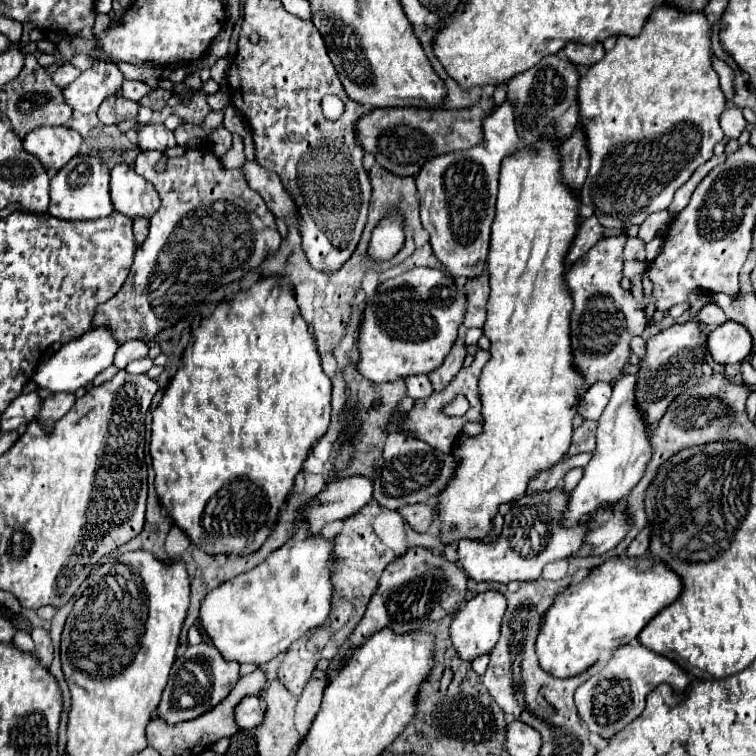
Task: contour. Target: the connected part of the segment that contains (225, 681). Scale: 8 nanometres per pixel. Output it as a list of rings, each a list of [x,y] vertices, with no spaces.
[[[202,642],[198,646],[188,646],[186,652],[180,658],[176,658],[176,662],[172,666],[168,686],[166,686],[166,690],[162,694],[162,702],[158,706],[158,716],[164,718],[168,724],[198,718],[198,716],[206,714],[208,710],[212,710],[214,706],[218,706],[226,698],[232,684],[238,682],[238,678],[240,678],[240,664],[220,658],[220,652],[210,642]]]

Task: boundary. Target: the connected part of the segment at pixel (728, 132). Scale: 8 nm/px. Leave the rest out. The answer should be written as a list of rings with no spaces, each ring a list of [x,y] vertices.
[[[728,104],[728,108],[722,114],[722,130],[726,138],[738,138],[740,132],[746,128],[746,120],[742,116],[742,110],[734,104]]]

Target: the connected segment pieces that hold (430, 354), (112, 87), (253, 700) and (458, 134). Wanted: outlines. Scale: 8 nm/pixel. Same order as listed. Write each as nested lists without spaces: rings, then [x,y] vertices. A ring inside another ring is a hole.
[[[414,268],[396,278],[390,278],[378,286],[374,298],[368,298],[364,310],[364,324],[360,328],[358,350],[362,360],[358,362],[358,372],[372,382],[394,382],[412,374],[430,374],[440,368],[448,352],[452,350],[458,330],[464,324],[466,314],[466,294],[464,290],[448,278],[442,270],[434,268]]]
[[[90,56],[90,60],[92,66],[64,88],[66,102],[82,114],[96,112],[104,98],[116,94],[124,82],[124,76],[116,64],[98,60],[94,56]]]
[[[246,696],[236,708],[236,722],[242,730],[256,730],[256,726],[264,722],[264,708],[260,698]]]
[[[482,96],[478,104],[462,110],[424,110],[424,108],[376,108],[356,122],[356,142],[374,154],[376,164],[398,176],[416,176],[428,158],[454,150],[468,150],[482,142],[482,120],[494,102]],[[408,122],[408,124],[406,124]]]

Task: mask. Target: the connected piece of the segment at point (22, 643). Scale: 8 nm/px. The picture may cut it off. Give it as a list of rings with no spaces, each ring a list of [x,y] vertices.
[[[18,630],[16,636],[14,636],[14,644],[24,650],[24,652],[32,652],[32,640],[30,640],[30,634],[26,630]]]

